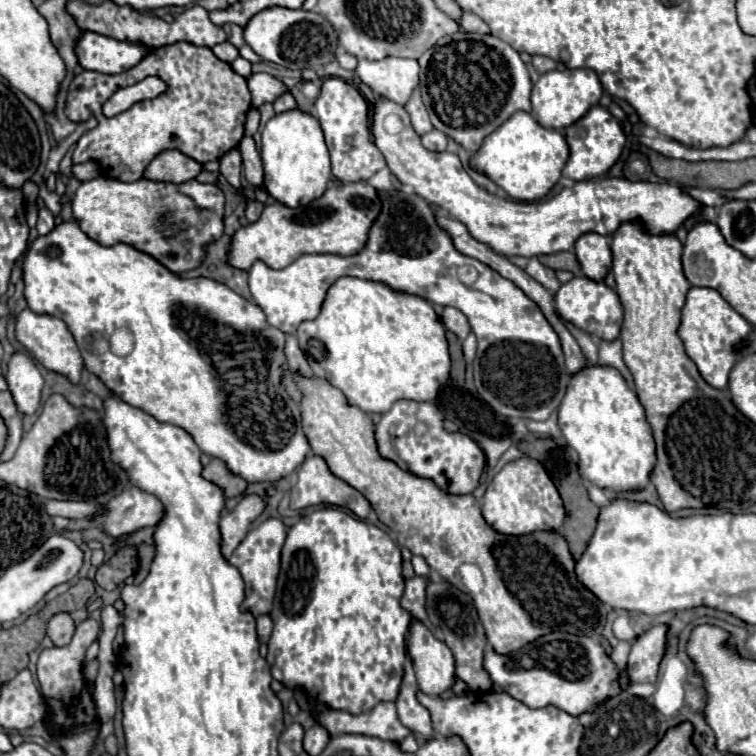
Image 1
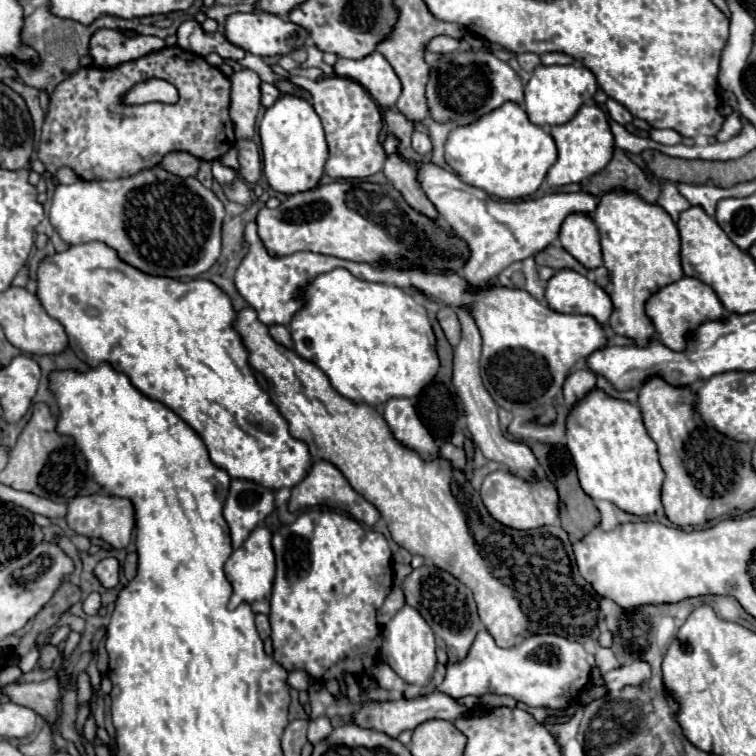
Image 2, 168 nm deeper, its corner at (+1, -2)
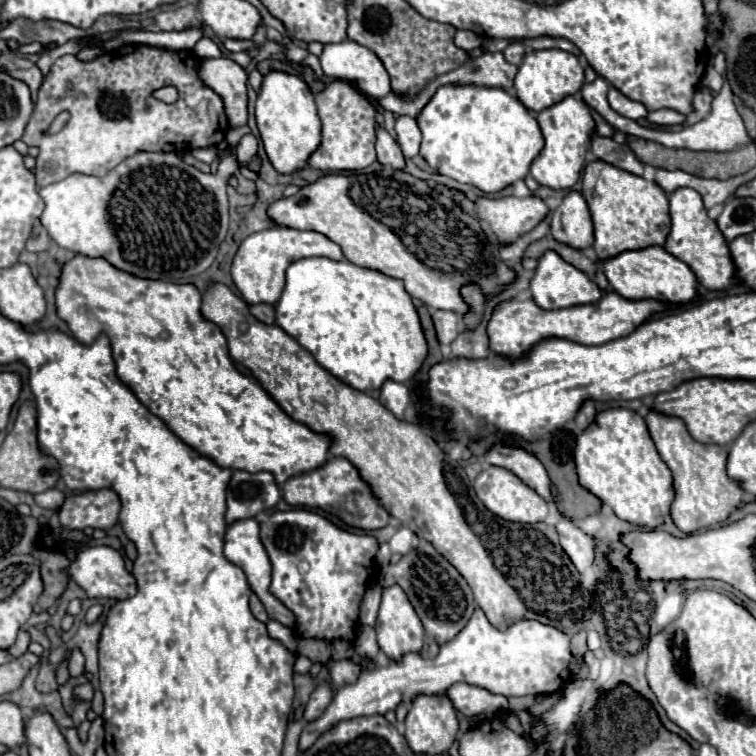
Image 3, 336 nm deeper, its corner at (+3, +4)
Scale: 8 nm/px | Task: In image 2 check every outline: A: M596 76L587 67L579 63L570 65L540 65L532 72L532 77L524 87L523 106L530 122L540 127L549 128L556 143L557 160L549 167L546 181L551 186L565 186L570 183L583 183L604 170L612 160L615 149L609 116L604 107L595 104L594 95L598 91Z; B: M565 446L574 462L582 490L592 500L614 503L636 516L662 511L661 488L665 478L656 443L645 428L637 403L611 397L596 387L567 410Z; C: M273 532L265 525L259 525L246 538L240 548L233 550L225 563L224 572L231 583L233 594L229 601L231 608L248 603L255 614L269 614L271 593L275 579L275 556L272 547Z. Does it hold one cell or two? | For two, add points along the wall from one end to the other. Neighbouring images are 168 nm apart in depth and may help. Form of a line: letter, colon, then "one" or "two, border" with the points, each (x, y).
A: two, border (593, 103), (585, 103), (566, 122), (553, 124), (549, 128)
B: one
C: one

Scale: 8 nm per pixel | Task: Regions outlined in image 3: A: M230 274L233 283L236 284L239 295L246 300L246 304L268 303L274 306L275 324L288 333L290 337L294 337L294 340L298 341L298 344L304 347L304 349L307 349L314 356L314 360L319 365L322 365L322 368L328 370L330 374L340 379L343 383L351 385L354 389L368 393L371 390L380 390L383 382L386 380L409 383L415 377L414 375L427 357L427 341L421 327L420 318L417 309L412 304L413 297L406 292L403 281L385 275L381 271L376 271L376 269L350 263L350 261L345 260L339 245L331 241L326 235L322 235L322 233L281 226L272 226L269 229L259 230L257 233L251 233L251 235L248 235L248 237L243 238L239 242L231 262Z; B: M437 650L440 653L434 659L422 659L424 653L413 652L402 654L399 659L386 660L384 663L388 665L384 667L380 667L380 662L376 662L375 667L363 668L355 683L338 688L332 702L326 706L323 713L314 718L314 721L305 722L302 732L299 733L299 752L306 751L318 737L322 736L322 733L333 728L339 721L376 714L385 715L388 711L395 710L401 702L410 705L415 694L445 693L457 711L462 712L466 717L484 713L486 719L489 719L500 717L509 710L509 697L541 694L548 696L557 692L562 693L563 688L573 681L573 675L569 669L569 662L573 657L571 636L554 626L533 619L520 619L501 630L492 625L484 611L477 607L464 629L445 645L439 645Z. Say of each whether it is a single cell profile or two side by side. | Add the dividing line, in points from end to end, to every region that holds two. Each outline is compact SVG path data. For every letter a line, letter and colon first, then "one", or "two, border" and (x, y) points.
A: two, border (344, 260), (319, 255), (305, 256), (294, 260), (286, 268), (283, 289), (272, 305)
B: two, border (445, 694), (452, 684), (464, 681), (507, 698)

